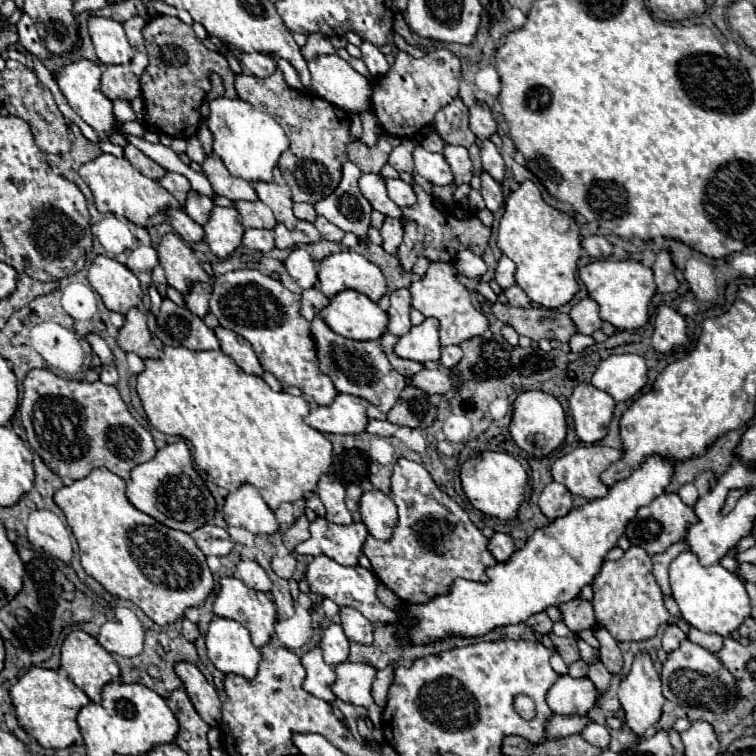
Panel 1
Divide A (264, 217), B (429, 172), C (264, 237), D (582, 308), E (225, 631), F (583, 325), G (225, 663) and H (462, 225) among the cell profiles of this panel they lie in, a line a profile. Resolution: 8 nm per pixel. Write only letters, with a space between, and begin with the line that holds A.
A
B
C
D F
E G
H

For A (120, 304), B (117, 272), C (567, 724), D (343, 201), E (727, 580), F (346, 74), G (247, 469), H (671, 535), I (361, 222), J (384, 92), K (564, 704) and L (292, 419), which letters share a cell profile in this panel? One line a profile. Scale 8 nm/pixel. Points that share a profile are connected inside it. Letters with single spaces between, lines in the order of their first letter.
A B
C
D I
E
F
G L
H
J
K

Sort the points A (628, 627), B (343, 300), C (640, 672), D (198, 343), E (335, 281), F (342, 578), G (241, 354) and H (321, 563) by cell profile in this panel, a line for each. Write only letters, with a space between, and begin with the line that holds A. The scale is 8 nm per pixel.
A
B
C
D
E
F H
G

